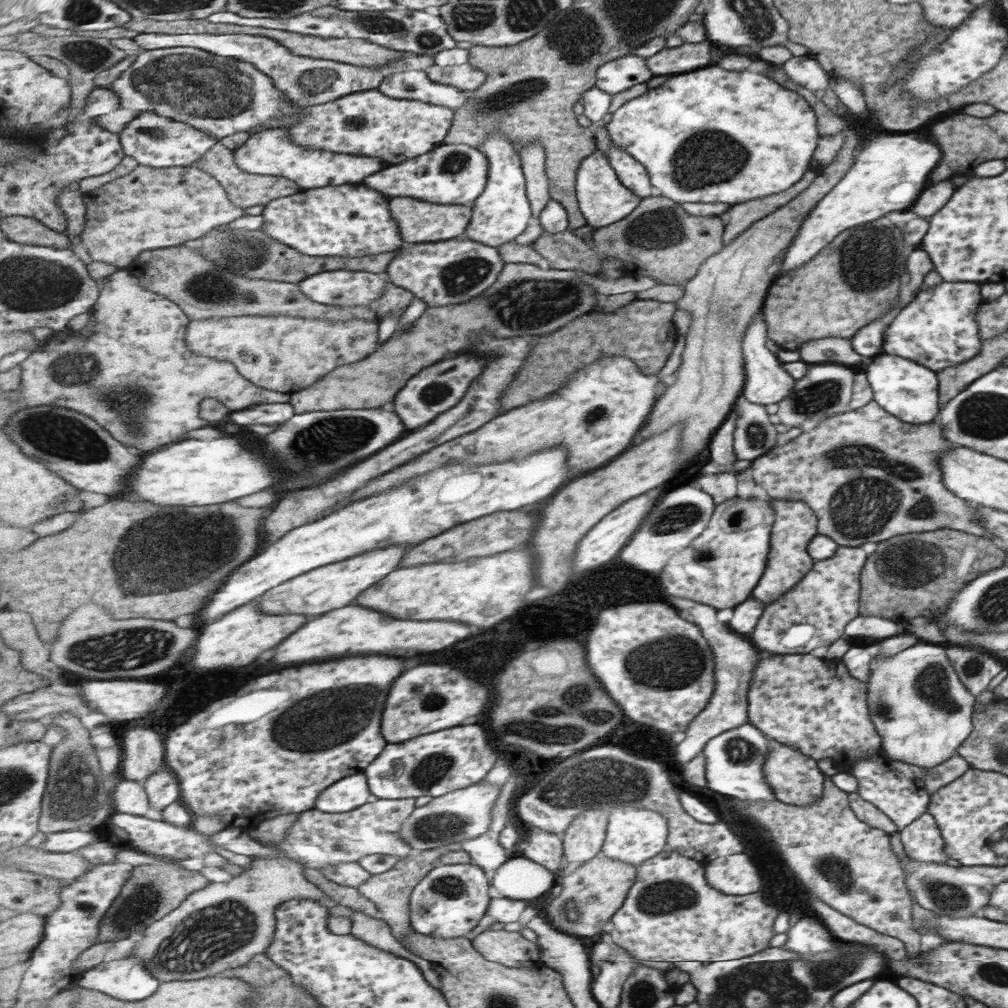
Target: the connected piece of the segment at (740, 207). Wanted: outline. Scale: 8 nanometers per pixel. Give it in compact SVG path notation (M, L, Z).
M807 170L803 174L803 178L789 186L788 190L763 196L759 200L753 199L745 203L730 205L723 214L723 218L726 220L724 243L729 244L741 232L751 227L751 224L759 221L763 216L767 216L770 212L777 210L780 206L787 204L802 190L805 190L815 177L815 170Z

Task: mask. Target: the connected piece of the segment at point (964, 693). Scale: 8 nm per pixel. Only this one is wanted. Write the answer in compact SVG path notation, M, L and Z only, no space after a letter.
M921 642L893 656L875 655L871 660L870 675L865 684L868 688L868 711L882 740L881 749L885 756L893 760L920 766L927 772L929 768L945 763L973 730L972 708L975 699L956 675L944 647Z

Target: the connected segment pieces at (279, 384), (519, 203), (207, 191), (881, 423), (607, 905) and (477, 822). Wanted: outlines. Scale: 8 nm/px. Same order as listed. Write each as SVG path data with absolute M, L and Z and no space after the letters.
M236 316L190 321L187 343L201 356L236 364L240 373L261 388L299 392L331 370L359 363L379 348L379 323L349 317L333 322L329 317Z
M503 131L493 132L484 140L481 151L490 162L489 178L484 194L473 204L473 224L469 224L465 232L472 241L499 248L523 234L531 222L532 205L528 199L527 180L521 156L513 143Z
M139 165L127 176L84 193L84 198L87 200L89 211L85 231L81 234L83 246L93 260L105 261L121 269L136 262L136 258L147 250L179 247L183 242L197 240L213 229L233 225L245 216L247 211L235 206L224 185L198 166L153 168Z
M871 400L861 408L854 411L849 410L847 414L837 414L833 417L833 420L827 419L824 422L817 423L815 427L808 431L801 431L795 438L781 446L772 447L751 463L751 478L757 486L761 486L765 490L765 494L770 496L771 499L800 500L808 504L809 508L813 508L813 512L817 512L816 520L821 520L821 534L831 537L838 546L859 547L860 544L865 544L865 542L878 543L893 538L897 534L929 532L939 528L959 530L973 536L989 535L989 538L991 538L988 530L981 527L980 522L976 519L976 510L961 497L955 496L944 484L938 456L940 456L940 452L944 452L948 448L950 448L950 443L942 435L940 424L935 424L932 421L918 425L906 423L896 416L891 416L888 412L885 412L885 409L879 408L875 401Z
M601 852L589 860L589 863L565 871L559 881L562 891L546 905L546 917L550 923L557 930L575 936L595 936L595 934L600 936L603 933L603 926L624 906L628 892L636 883L637 867L619 861Z
M481 781L443 796L433 797L426 805L417 807L406 820L402 826L402 837L413 849L425 851L483 836L494 822L494 809L500 794L500 786Z

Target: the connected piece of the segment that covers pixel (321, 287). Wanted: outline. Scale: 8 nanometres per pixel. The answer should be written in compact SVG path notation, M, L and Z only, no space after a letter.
M341 269L315 274L303 280L300 287L317 303L349 308L376 301L384 293L386 284L377 273Z

